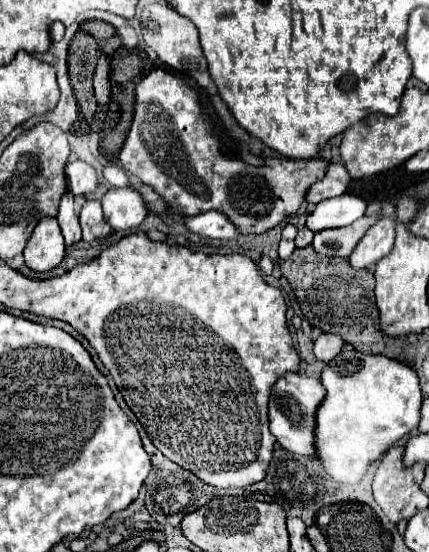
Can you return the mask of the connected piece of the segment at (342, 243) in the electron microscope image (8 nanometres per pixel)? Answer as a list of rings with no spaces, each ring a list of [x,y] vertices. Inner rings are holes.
[[[363,216],[345,228],[319,230],[319,232],[315,232],[313,248],[315,248],[315,252],[319,252],[323,256],[343,256],[345,258],[353,252],[357,242],[363,238],[365,230],[371,224],[375,224],[375,220],[377,220],[375,216]]]

